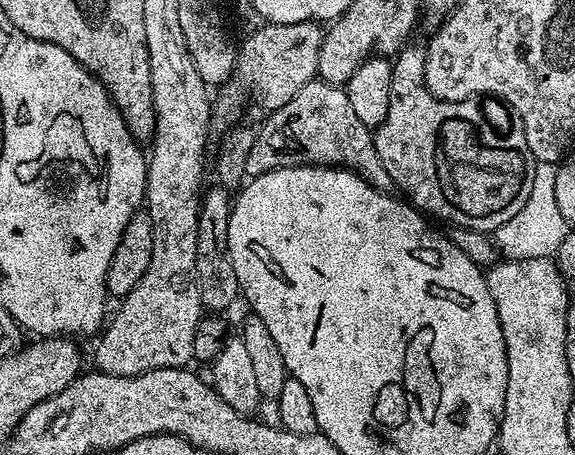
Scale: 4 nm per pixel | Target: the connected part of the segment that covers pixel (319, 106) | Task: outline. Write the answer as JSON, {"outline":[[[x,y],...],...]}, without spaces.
{"outline":[[[313,80],[298,88],[282,108],[271,111],[268,119],[256,132],[254,148],[250,148],[246,162],[246,175],[249,179],[257,178],[271,170],[281,170],[283,166],[330,166],[333,168],[347,168],[356,171],[359,177],[366,179],[371,186],[381,192],[393,189],[390,176],[386,168],[378,160],[378,152],[374,141],[373,131],[362,120],[358,120],[357,113],[350,105],[347,89],[334,85],[332,82]]]}

